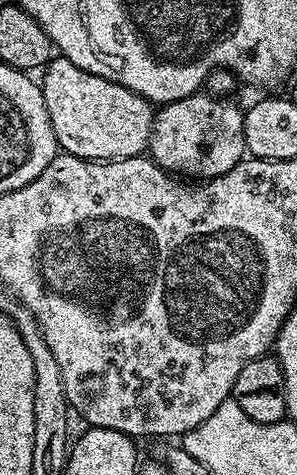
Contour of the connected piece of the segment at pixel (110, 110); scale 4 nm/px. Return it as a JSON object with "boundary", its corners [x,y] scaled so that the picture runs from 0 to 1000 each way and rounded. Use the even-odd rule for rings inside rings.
{"boundary":[[[205,120],[172,122],[138,152],[135,181],[199,312],[273,335],[367,339],[481,324],[505,307],[522,227],[401,175],[323,162]]]}

